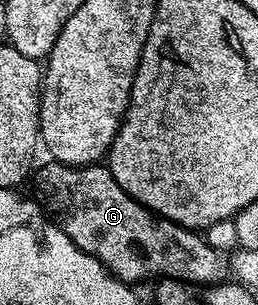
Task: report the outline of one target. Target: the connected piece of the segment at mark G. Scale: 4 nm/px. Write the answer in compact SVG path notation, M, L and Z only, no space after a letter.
M47 163L34 172L39 203L74 246L103 264L117 280L133 282L152 276L213 286L229 279L230 260L225 253L214 250L199 231L170 222L130 198L103 163L86 164L82 168Z

